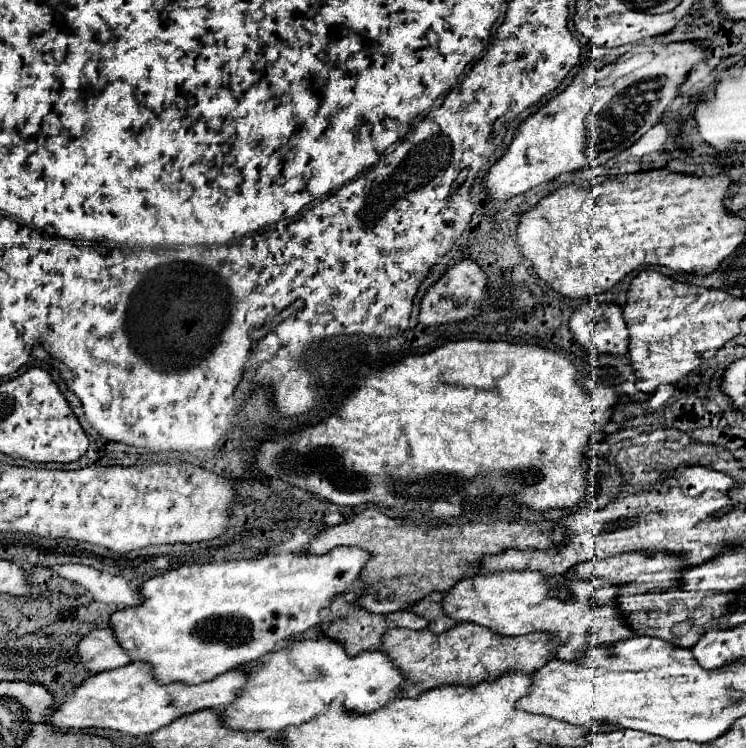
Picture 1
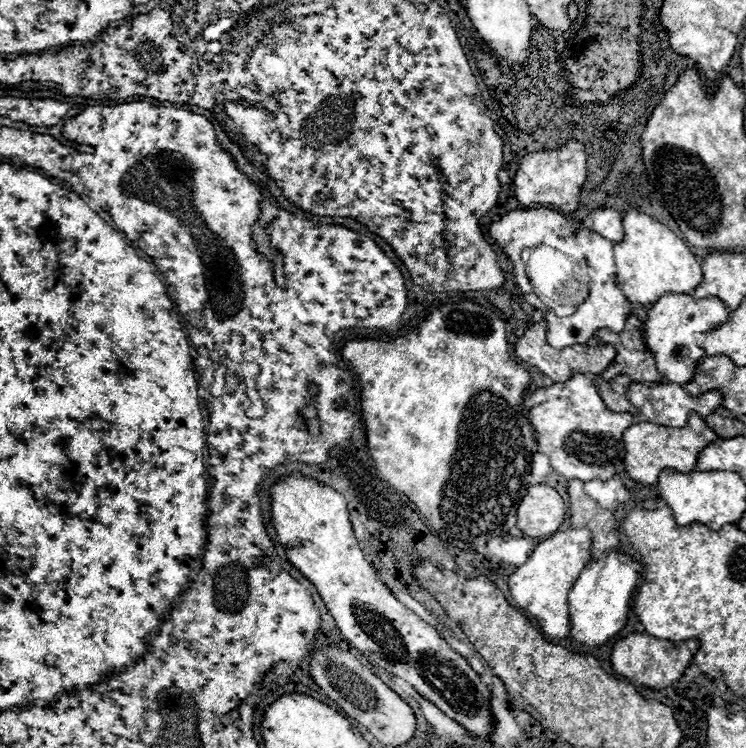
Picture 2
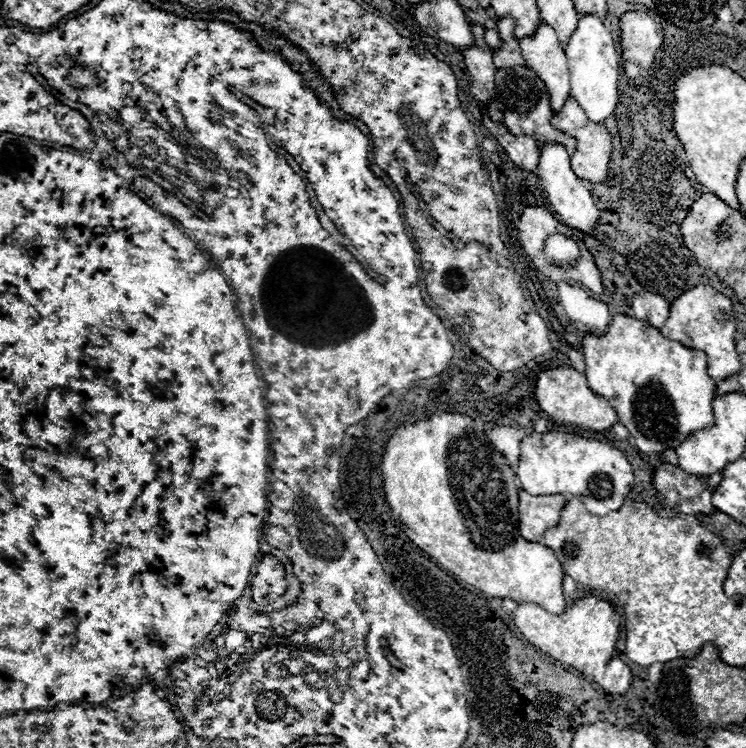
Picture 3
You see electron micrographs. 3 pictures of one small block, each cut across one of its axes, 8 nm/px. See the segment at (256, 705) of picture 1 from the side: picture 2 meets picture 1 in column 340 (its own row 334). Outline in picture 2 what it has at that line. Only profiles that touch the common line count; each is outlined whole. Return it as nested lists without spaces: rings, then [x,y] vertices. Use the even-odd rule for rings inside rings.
[[[664,294],[658,302],[652,304],[648,318],[644,322],[646,338],[648,338],[648,348],[654,352],[656,360],[656,370],[666,378],[676,384],[688,384],[688,380],[694,374],[696,362],[706,356],[706,352],[696,344],[696,334],[700,332],[710,332],[718,326],[722,326],[728,320],[730,310],[720,304],[716,298],[708,300],[696,300],[688,294]]]

